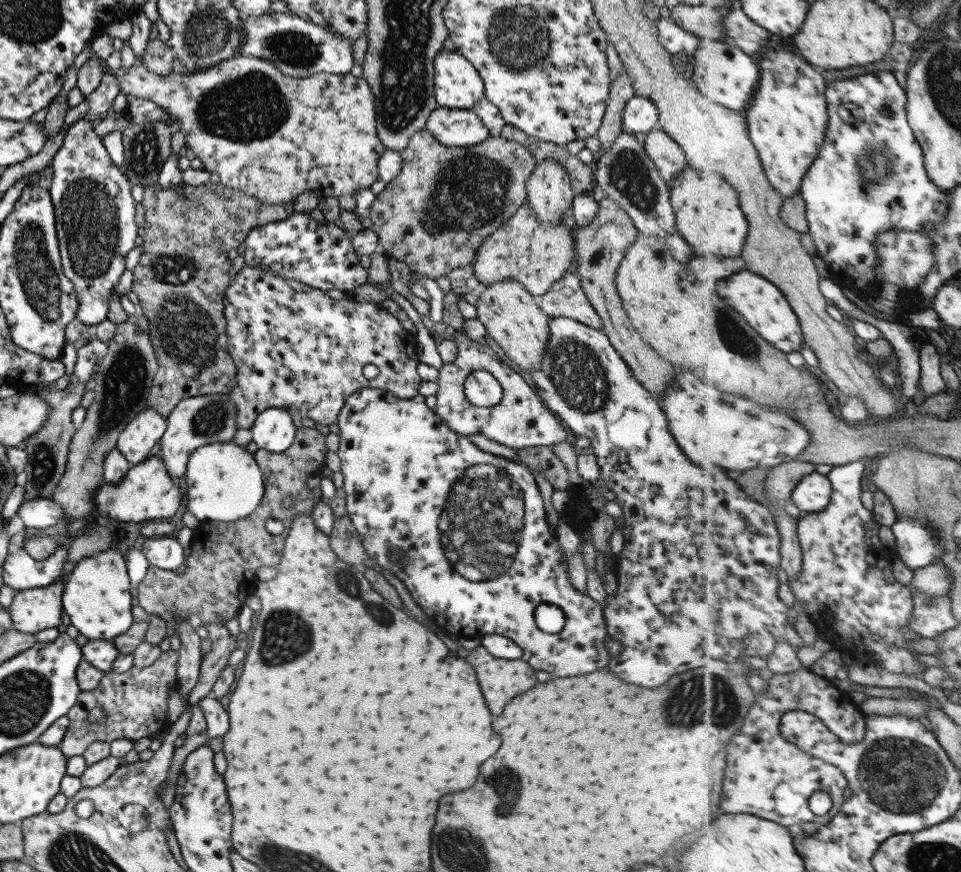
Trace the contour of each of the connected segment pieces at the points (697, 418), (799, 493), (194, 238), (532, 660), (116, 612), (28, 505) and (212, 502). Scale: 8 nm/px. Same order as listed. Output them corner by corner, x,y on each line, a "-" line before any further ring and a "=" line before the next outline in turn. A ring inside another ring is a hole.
680,370
676,374
676,382
666,392
662,402
662,410
668,418
670,434
676,439
677,445
683,453
698,466
723,466
724,469
742,472
776,467
796,460
800,460
813,441
811,430
808,430
800,421
797,421
789,412
772,412
770,406
754,404
748,397
738,398
723,390
718,390
716,384
706,386
702,384
690,370
=
813,472
806,475
793,494
795,504
804,511
823,511
832,502
834,486
828,475
=
181,182
169,189
158,184
149,185
142,203
146,209
146,225
141,241
140,262
132,270
134,282
131,290
139,298
139,312
148,319
150,341
159,366
147,404
167,419
183,398
229,394
235,387
237,366
227,348
227,320
224,314
225,292
231,282
232,268
228,252
233,248
242,250
248,234
254,228
286,220
293,214
293,208
290,201
276,205
264,204
240,190
211,182
200,186
=
363,388
362,390
356,391
354,394
351,394
346,400
344,401
344,406
340,409
338,413
337,422
338,428
340,430
340,442
338,450
336,451
338,456
341,460
341,472
344,476
344,486
343,489
346,493
346,506
347,506
347,515
350,517
354,528
356,528
357,533
360,535
362,539
364,548
366,552
383,568
386,568
392,572
392,574
396,575
403,583
404,586
409,590
414,599
414,602
422,608
424,614
430,618
431,621
435,622
436,626
440,626
442,630
446,630
448,632
448,636
453,637
473,637
473,638
481,638
485,634
497,634
505,636
510,640
513,640
518,646
520,646
523,655
521,659
526,661
534,670
544,670
544,672
550,672
550,674
554,674
554,676
580,676
580,674
588,674
588,672
596,672
596,670
600,670
600,668
604,668
606,664
608,664
608,660
610,660
611,654
608,652
607,649
607,632
606,632
606,621
604,618
603,608
597,602
594,601
589,595
586,593
580,592
577,588
572,586
569,572
568,572
568,561
567,556
563,552
561,548
561,544
559,540
556,538
555,534
550,532
550,526
548,525
548,521
546,521
546,511
544,511
544,501
542,501
542,496
540,495
540,490
538,489
538,484
536,484
536,480
534,478
534,474
530,473
530,470
523,466
522,463
518,461
514,461
507,457
502,457
499,455
492,455
492,453
486,453
481,449
478,449
476,445
474,445
467,436
462,436
457,432
454,432
443,420
432,411
426,403
425,397
418,394
414,398
398,398
394,396
390,391
384,389
371,389
371,388
-
392,552
400,552
402,554
402,558
400,560
394,560
390,554
-
541,604
546,605
554,605
559,606
560,610
564,612
564,616
566,619
566,624
562,627
560,632
556,634
548,634
543,630
538,628
536,621
534,620
535,610
=
108,550
83,558
75,563
70,573
70,579
63,586
63,610
68,614
71,625
90,640
110,641
119,634
124,634
132,624
132,594
130,593
130,579
126,570
126,559
118,550
=
50,498
28,499
17,510
27,528
45,529
54,525
68,523
65,512
=
234,441
214,442
194,450
184,475
188,510
200,522
239,521
254,512
265,495
263,474
254,455

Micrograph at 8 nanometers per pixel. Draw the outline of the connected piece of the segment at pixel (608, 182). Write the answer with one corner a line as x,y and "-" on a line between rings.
623,132
615,139
611,150
598,154
592,165
594,183
606,192
608,198
624,208
641,235
664,240
666,236
677,231
670,186
664,182
652,159
647,155
645,144
641,144
634,134

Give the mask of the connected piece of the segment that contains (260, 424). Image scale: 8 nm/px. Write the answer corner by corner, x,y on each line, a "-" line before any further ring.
267,408
257,414
251,430
259,449
281,453
292,446
297,428
286,409

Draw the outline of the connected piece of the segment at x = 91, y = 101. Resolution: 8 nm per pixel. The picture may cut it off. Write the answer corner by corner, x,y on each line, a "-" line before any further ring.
102,59
101,65
103,66
103,79
100,86
91,95
85,97
85,101
88,102
88,111
83,118
89,120
94,125
94,129
97,120
107,116
113,106
114,98
119,94
117,77
105,70
106,63

